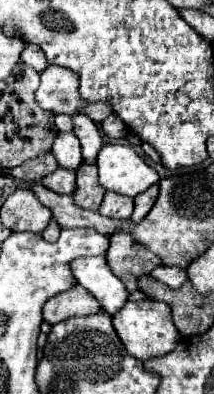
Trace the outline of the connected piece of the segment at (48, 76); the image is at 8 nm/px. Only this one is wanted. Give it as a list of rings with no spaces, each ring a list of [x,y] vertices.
[[[49,65],[41,73],[41,85],[35,93],[37,103],[51,113],[67,113],[67,115],[91,115],[91,121],[100,124],[113,113],[109,101],[85,101],[79,95],[79,77],[65,67]]]

